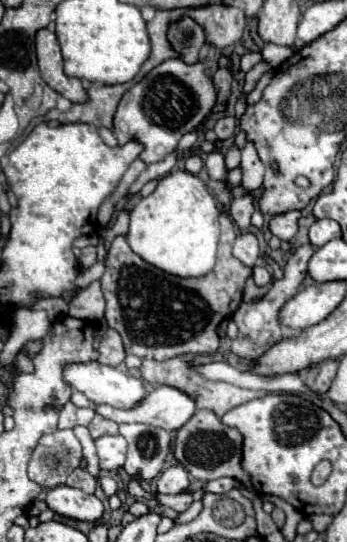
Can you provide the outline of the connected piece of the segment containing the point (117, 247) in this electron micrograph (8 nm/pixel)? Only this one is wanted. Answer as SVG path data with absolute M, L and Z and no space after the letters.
M220 215L220 243L218 243L218 259L216 259L216 267L202 277L176 277L176 275L168 275L156 267L152 267L150 263L146 263L144 259L140 259L130 245L126 243L124 235L114 237L114 241L110 243L108 255L106 255L106 271L100 279L102 285L102 293L106 299L106 313L104 319L108 321L108 327L116 329L122 335L126 353L132 353L140 359L156 359L156 361L164 361L164 359L172 359L172 357L180 357L180 355L188 355L188 353L216 353L218 345L220 345L220 337L216 333L220 321L224 317L234 315L234 311L238 309L238 305L242 303L242 289L246 279L250 277L252 269L246 267L244 263L240 263L236 257L232 257L232 243L236 239L234 233L234 225L226 215Z

